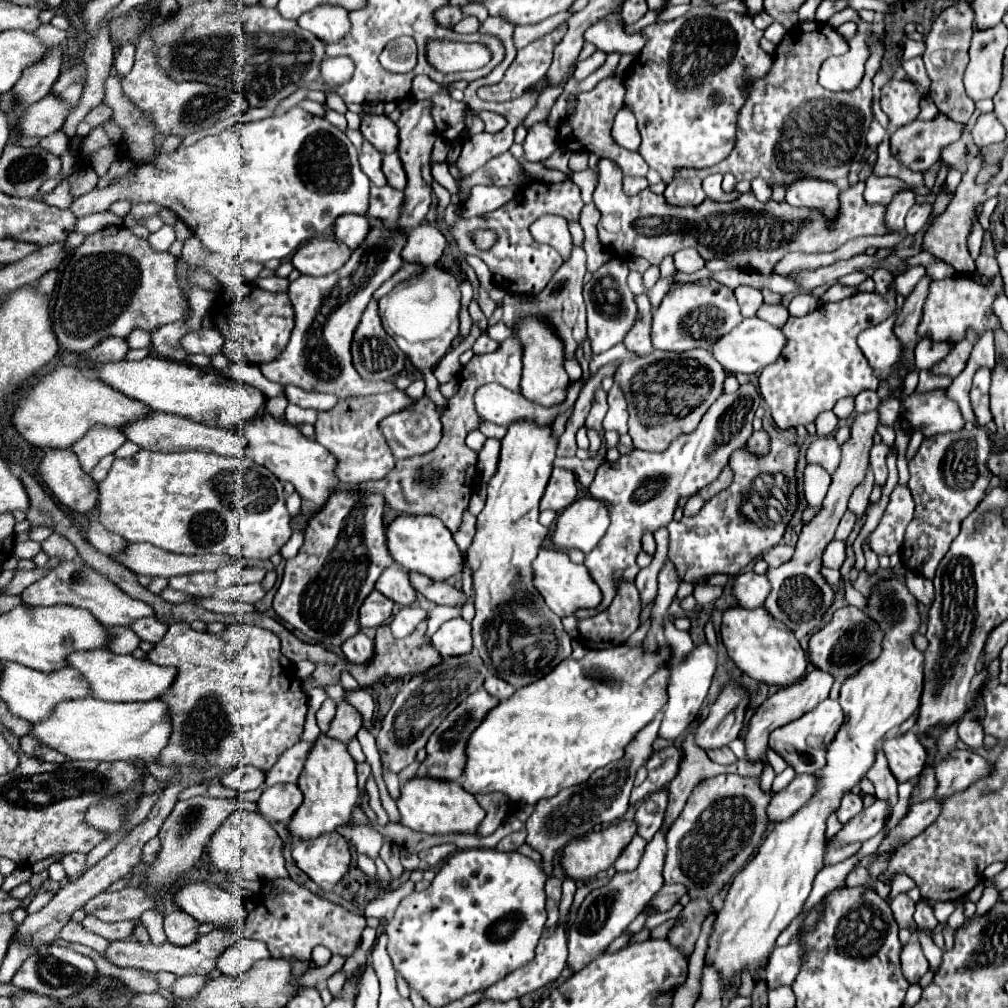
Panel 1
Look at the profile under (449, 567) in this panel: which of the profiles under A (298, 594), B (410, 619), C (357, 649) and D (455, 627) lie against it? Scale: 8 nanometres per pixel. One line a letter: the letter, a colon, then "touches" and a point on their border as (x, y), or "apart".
A: touches (387, 546)
B: apart
C: apart
D: apart

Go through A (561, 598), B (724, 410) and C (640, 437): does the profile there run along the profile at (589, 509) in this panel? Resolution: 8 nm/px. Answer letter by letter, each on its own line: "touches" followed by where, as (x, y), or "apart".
A: touches (557, 548)
B: touches (607, 515)
C: apart

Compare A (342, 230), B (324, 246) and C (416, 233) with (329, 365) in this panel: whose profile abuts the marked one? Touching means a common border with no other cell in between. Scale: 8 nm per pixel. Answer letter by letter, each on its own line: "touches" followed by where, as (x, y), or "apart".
A: touches (366, 236)
B: touches (329, 272)
C: touches (401, 249)

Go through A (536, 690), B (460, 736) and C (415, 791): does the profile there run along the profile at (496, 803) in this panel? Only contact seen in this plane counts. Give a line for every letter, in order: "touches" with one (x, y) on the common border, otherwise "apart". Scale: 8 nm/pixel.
A: touches (497, 791)
B: apart
C: touches (483, 809)

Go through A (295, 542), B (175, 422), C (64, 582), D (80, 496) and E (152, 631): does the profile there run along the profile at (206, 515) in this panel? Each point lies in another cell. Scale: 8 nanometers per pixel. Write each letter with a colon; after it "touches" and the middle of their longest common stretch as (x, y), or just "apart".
A: touches (286, 541)
B: touches (179, 451)
C: apart
D: touches (98, 497)
E: apart

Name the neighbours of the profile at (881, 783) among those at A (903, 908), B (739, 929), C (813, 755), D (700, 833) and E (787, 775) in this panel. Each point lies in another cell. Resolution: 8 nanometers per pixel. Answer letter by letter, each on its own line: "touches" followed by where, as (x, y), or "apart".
A: apart
B: touches (874, 759)
C: apart
D: apart
E: apart

